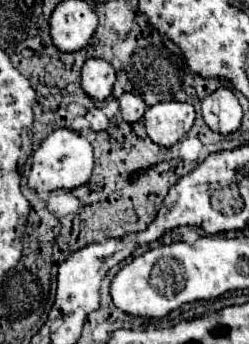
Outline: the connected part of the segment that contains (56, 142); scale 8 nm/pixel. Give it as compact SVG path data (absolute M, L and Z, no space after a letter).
M58 128L52 134L48 134L48 138L34 152L28 186L40 194L48 194L54 190L72 190L90 180L92 168L94 168L94 156L90 142L80 134L76 134L74 130Z

